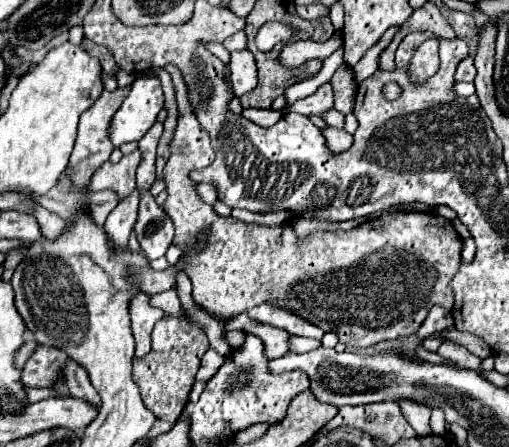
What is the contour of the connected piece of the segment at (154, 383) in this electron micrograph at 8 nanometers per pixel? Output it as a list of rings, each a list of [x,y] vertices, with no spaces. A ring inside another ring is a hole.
[[[183,310],[179,316],[167,314],[155,324],[151,334],[151,350],[143,358],[133,360],[133,382],[141,390],[141,400],[161,420],[177,420],[179,412],[187,404],[189,390],[195,384],[195,374],[203,354],[209,350],[209,340],[203,326],[189,318]]]

